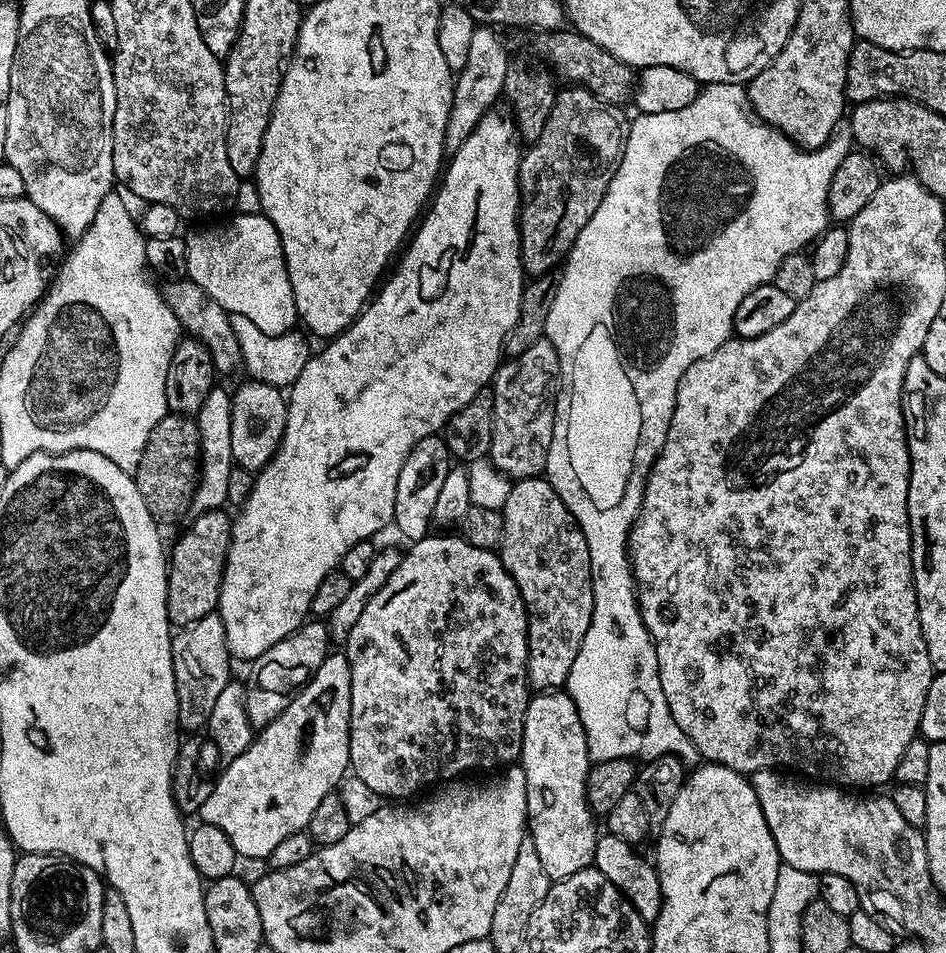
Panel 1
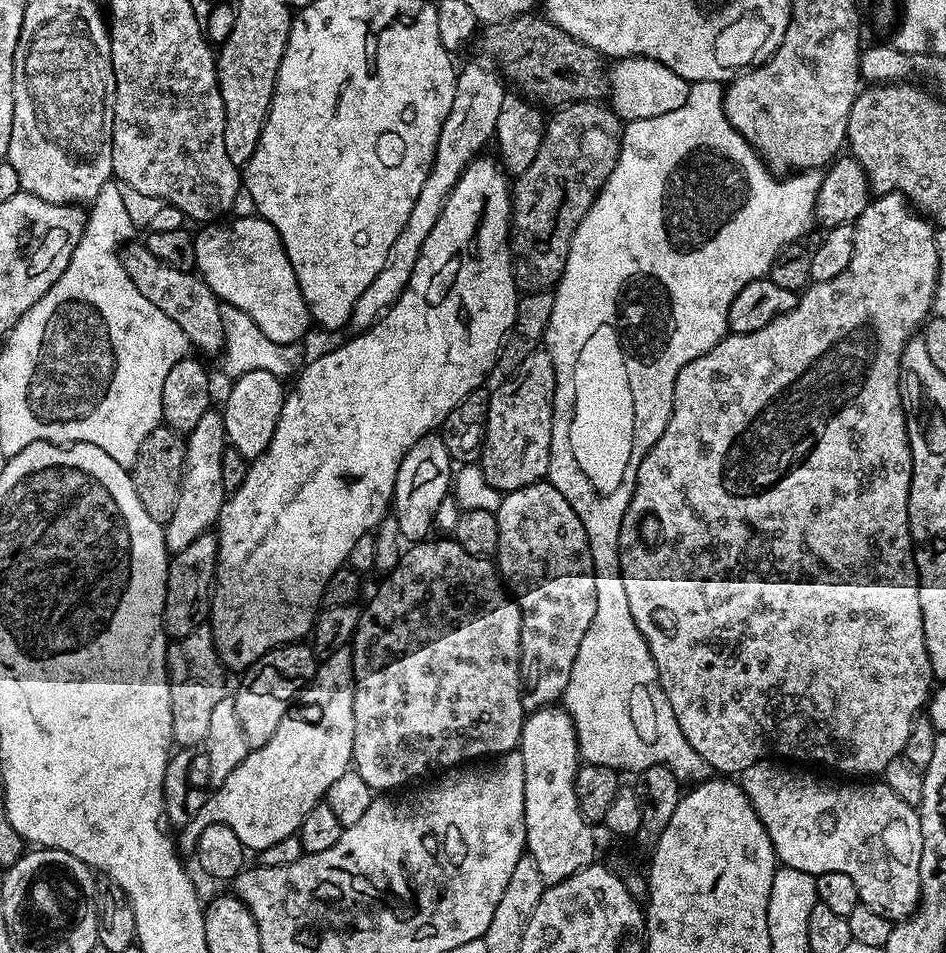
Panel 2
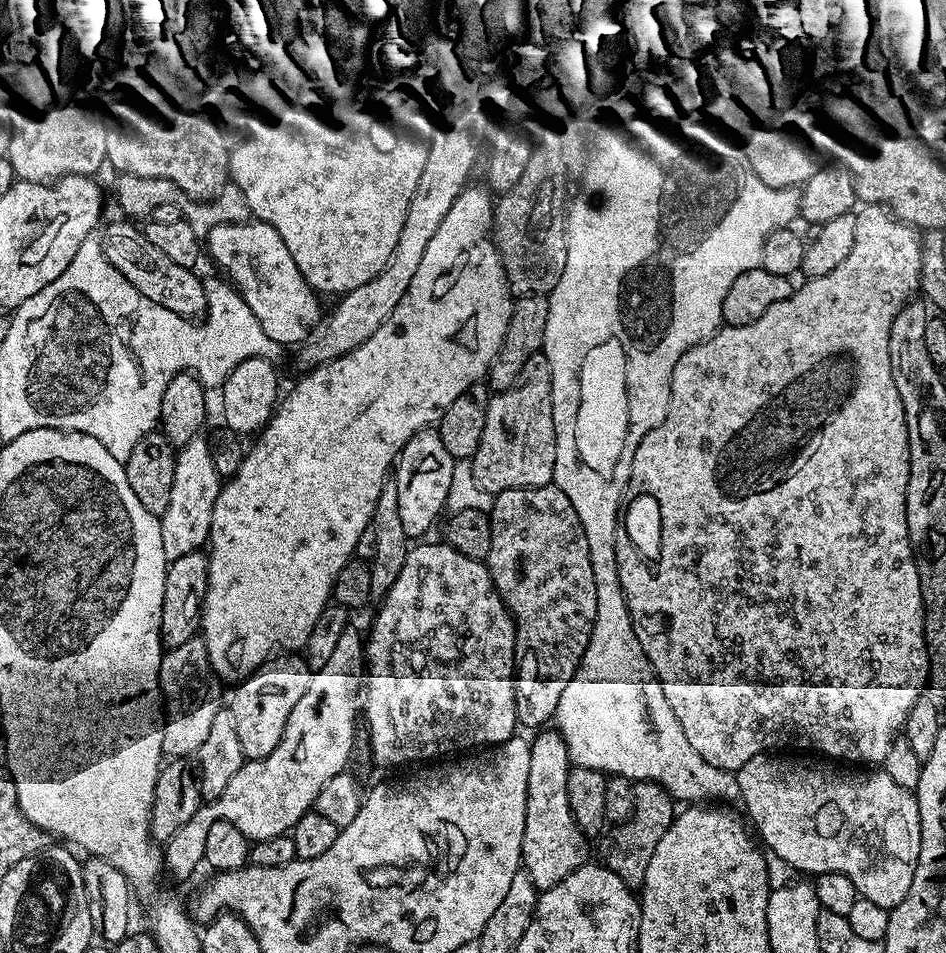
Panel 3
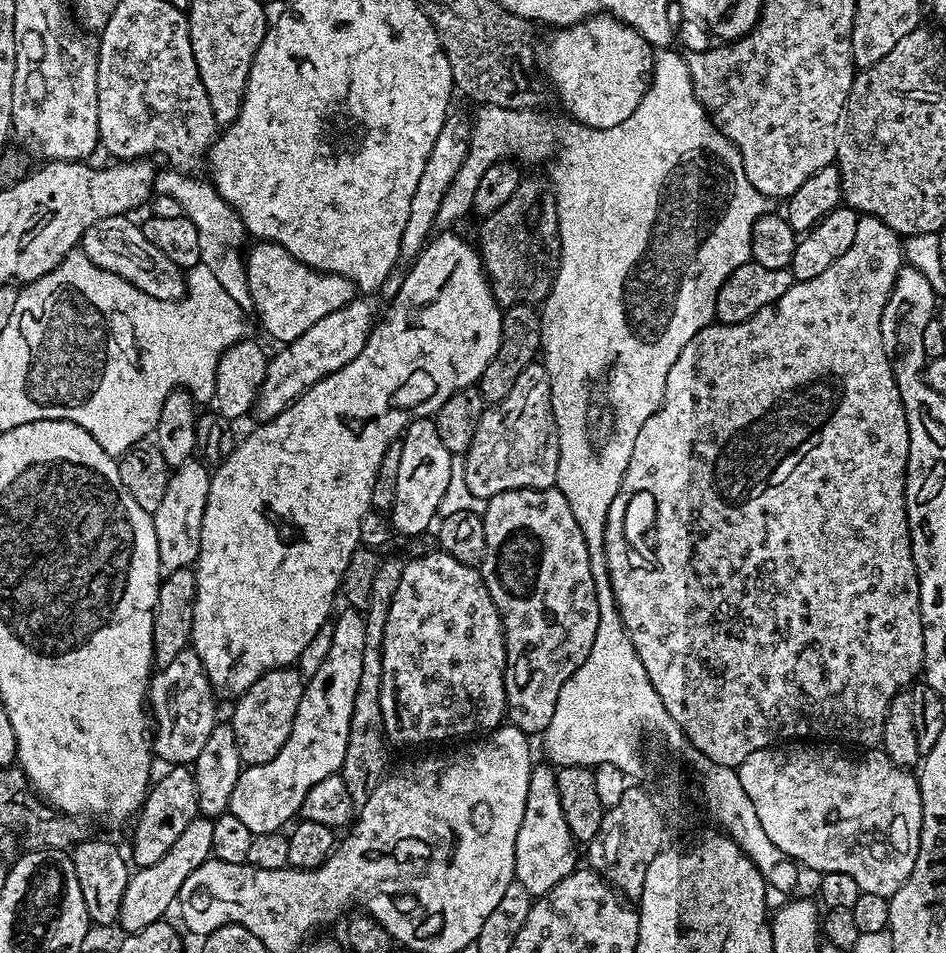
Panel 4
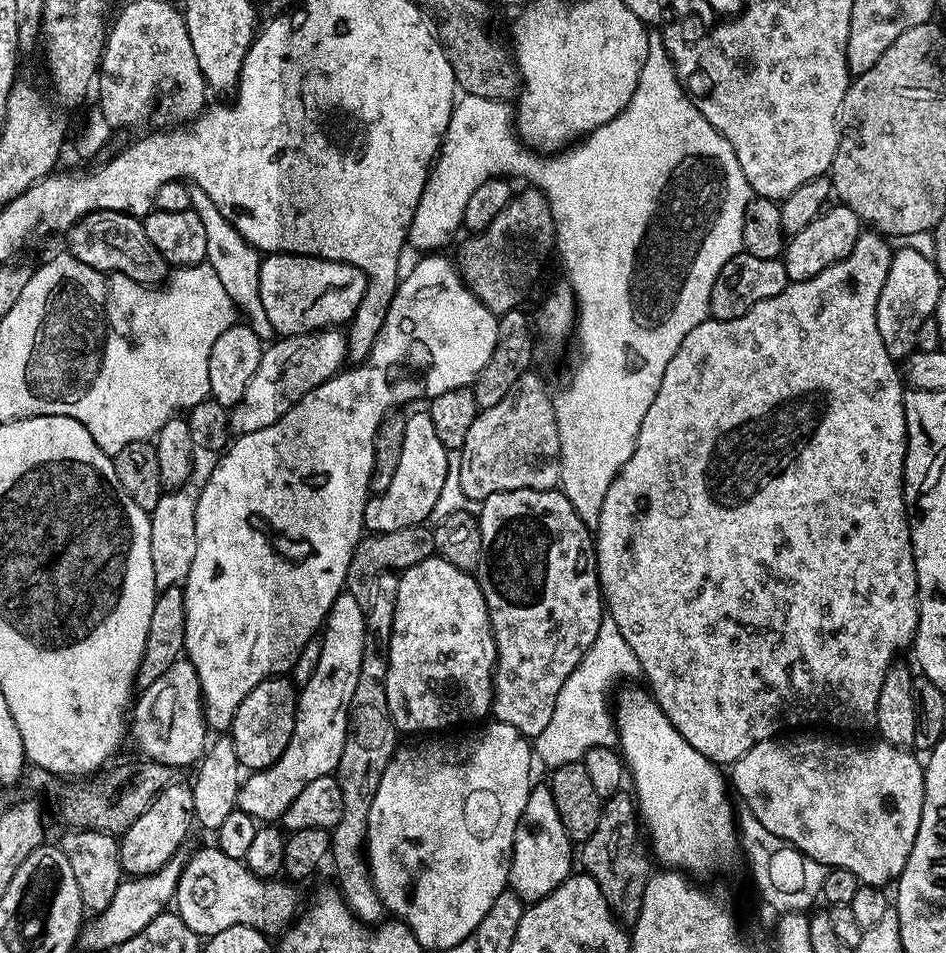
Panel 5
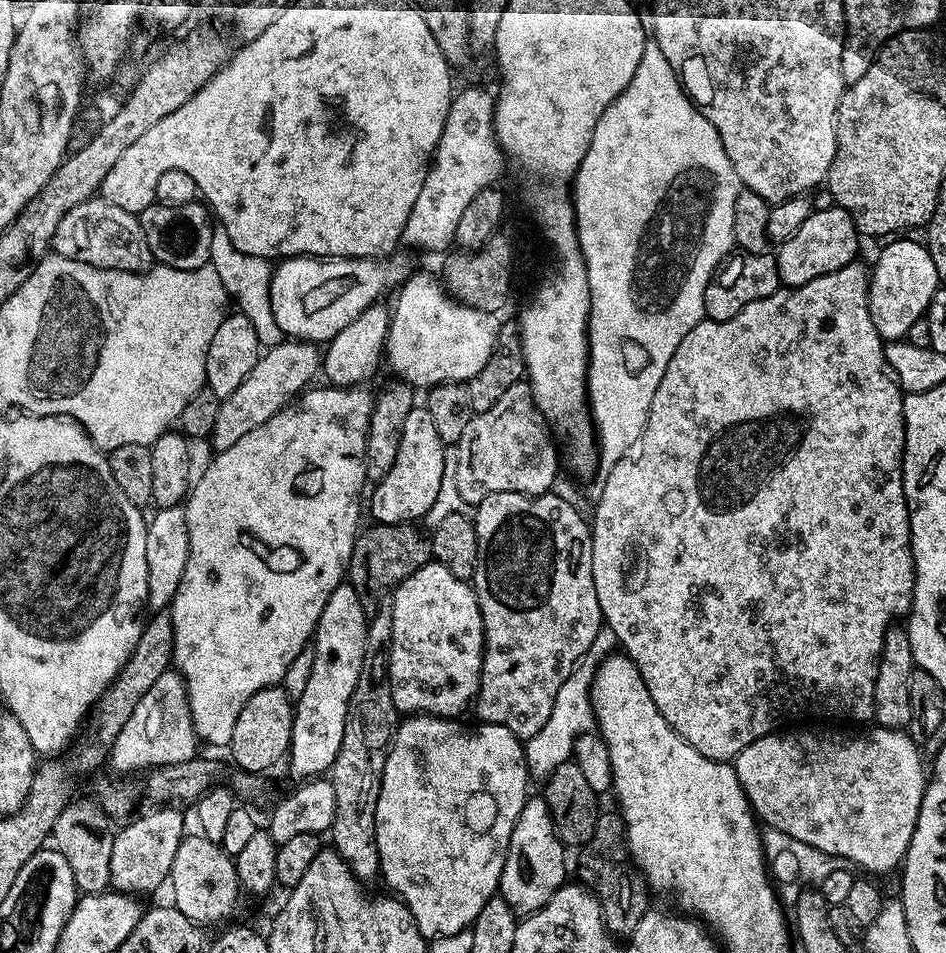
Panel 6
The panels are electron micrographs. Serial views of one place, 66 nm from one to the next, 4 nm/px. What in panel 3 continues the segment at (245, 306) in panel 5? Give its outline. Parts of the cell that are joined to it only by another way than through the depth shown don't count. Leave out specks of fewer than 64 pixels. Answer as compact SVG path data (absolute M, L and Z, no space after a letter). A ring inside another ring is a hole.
M117 175L116 180L116 200L120 203L120 208L125 212L125 217L133 221L140 222L151 217L152 211L158 206L178 206L181 217L187 220L190 226L194 226L194 234L201 238L207 237L208 231L219 224L230 224L239 221L249 215L248 203L242 193L235 186L229 186L220 193L214 200L201 202L192 200L174 182L166 182L166 178L152 178L143 180L137 176Z

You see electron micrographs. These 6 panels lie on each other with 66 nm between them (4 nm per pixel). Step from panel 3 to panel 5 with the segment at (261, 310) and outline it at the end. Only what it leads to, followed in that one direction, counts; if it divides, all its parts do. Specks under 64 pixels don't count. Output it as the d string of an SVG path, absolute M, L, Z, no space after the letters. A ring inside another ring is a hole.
M268 254L261 259L258 290L262 294L262 310L266 310L266 318L270 318L272 331L281 337L303 336L305 332L332 330L347 325L358 310L359 302L369 295L368 278L362 270L342 262L320 260L316 256L291 254Z

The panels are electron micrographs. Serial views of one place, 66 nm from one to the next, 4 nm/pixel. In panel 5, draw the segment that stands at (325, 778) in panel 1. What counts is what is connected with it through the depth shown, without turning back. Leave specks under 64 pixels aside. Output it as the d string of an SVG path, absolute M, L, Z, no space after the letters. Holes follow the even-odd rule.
M343 591L340 597L334 602L334 606L328 611L328 618L324 622L322 629L322 654L318 658L318 670L314 670L314 674L310 678L310 682L302 685L298 692L296 701L296 721L294 722L294 734L290 738L290 746L286 746L286 750L282 754L282 758L278 762L274 762L274 766L264 769L263 772L253 772L243 777L240 786L240 803L238 807L246 814L250 814L258 822L276 822L283 817L284 811L290 806L290 802L294 802L294 798L298 798L298 794L302 794L302 790L306 786L310 786L310 782L314 782L314 778L322 778L335 773L338 762L342 758L342 746L346 742L346 730L348 729L348 707L350 706L350 698L354 698L354 686L358 686L358 674L362 670L362 642L366 638L366 622L364 621L366 609L358 606L358 601L351 596L348 591Z

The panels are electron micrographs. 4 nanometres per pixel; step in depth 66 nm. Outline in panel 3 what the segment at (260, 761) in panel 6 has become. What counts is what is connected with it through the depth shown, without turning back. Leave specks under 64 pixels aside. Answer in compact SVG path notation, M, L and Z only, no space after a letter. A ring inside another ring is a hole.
M276 654L267 660L251 676L239 681L232 692L230 707L234 714L234 731L238 733L238 743L242 746L242 754L245 761L265 760L282 742L282 734L286 730L286 722L290 718L290 710L298 706L298 698L306 694L306 690L312 681L313 669L309 668L308 661L300 654Z

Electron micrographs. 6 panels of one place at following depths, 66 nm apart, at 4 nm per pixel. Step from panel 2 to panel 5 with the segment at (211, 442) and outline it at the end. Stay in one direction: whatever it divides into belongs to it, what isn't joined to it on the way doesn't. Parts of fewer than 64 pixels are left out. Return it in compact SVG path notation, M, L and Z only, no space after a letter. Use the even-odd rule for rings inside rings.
M185 486L165 491L158 498L158 506L150 513L150 558L154 562L154 582L157 589L183 585L198 551L198 533L194 530L194 514L200 497L199 487Z

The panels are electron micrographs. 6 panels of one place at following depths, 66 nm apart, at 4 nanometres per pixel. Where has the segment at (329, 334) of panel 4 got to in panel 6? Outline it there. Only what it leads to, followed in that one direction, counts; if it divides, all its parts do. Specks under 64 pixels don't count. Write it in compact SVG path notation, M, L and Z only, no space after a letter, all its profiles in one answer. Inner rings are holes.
M288 338L263 353L242 384L220 401L218 416L214 421L216 452L234 446L238 438L250 434L250 430L258 430L262 422L270 422L274 414L293 403L315 381L312 379L316 374L318 376L322 368L322 352L316 348L319 347L315 343Z

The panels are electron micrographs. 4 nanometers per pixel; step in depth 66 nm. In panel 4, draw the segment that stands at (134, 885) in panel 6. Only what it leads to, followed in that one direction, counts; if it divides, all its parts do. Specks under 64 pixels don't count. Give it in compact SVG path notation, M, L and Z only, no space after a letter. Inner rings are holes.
M172 766L167 771L160 781L157 779L149 787L148 797L135 817L136 829L132 832L130 860L136 868L154 866L154 862L158 862L158 858L162 858L162 854L166 854L166 850L170 850L170 846L178 842L182 830L190 826L190 822L196 819L200 811L195 775L184 766Z

